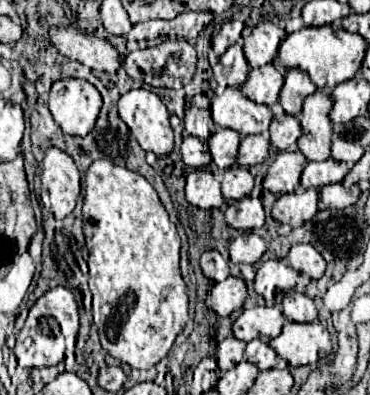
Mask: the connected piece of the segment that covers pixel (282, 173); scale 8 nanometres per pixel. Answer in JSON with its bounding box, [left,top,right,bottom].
[263,151,305,195]

